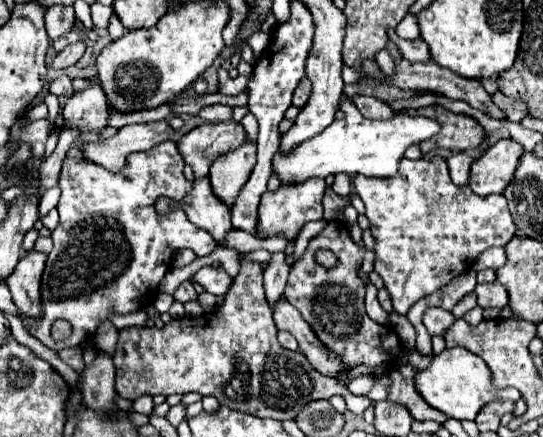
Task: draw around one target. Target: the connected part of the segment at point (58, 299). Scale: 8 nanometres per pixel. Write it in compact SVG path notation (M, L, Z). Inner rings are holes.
M90 78L90 82L92 86L68 98L64 108L68 128L80 128L82 134L72 144L58 182L62 188L58 202L60 224L50 236L54 250L48 256L42 276L44 316L38 324L20 316L28 332L54 352L78 346L84 338L92 336L98 322L110 318L112 310L116 310L116 314L128 314L152 304L176 250L190 248L196 256L208 256L216 248L216 240L206 230L196 228L182 208L166 214L154 208L160 196L180 202L192 188L192 182L182 176L184 160L172 140L160 142L146 152L133 152L127 157L125 170L120 172L86 164L86 160L78 156L78 144L82 144L82 140L100 140L98 132L108 120L106 94L96 78ZM60 318L72 326L72 334L64 342L56 342L50 332L52 324Z

